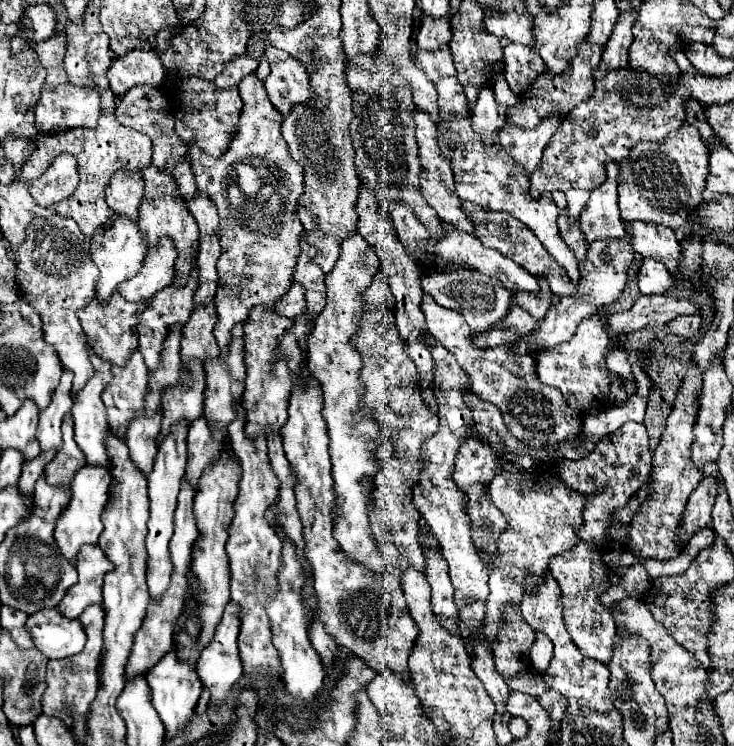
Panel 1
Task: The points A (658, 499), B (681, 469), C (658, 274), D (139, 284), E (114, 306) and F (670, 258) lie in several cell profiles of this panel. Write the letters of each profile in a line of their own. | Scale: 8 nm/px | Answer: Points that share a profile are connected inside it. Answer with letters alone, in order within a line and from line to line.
A B
C
D
E
F

